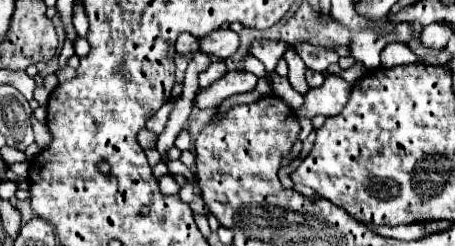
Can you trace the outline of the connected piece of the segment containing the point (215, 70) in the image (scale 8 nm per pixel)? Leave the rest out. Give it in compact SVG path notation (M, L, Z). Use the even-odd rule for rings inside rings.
M215 61L211 63L203 73L199 73L199 91L205 91L207 87L211 87L215 81L219 81L223 75L227 73L227 67L223 61Z

